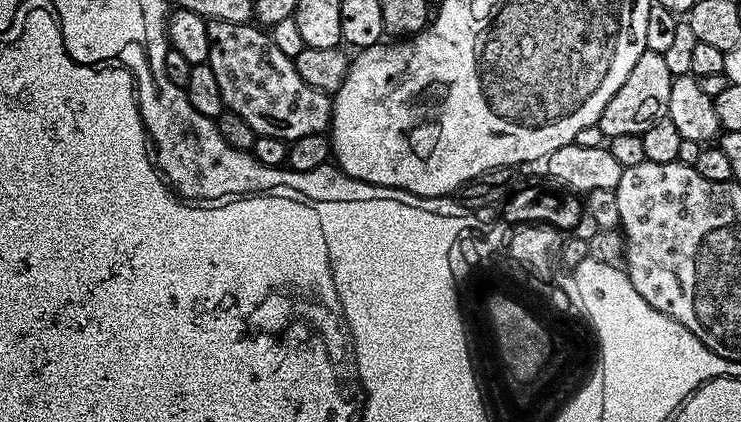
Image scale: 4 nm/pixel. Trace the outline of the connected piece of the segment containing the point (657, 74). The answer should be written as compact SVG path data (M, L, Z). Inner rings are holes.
M647 50L634 62L634 70L626 74L626 82L618 86L618 94L606 102L606 110L602 110L598 121L602 134L606 138L618 134L638 134L654 126L660 119L667 117L670 106L670 86L674 77L666 66L666 58L662 52L649 52Z

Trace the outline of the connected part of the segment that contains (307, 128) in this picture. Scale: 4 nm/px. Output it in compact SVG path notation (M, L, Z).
M208 20L210 54L208 65L214 70L222 102L249 124L257 136L282 138L289 142L302 134L327 133L332 122L333 97L302 82L293 57L274 46L271 35L255 23L235 24Z

